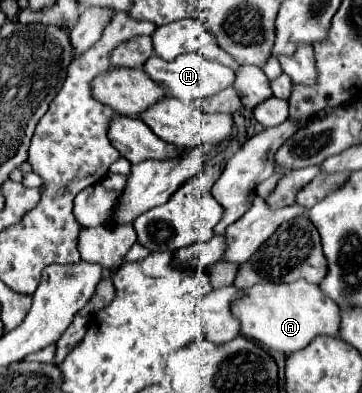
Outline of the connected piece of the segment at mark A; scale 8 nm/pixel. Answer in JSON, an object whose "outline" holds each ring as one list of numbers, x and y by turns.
{"outline":[[297,280,291,284,257,284,255,288,247,288,243,290,245,296,235,300,235,316,241,322,241,334,249,340,255,340,259,344,263,344,269,350,277,350,283,354,293,354,297,350,303,350,315,336,339,336,339,322,341,322,341,310,339,306,321,292,321,288,317,284,305,282,305,280]]}

